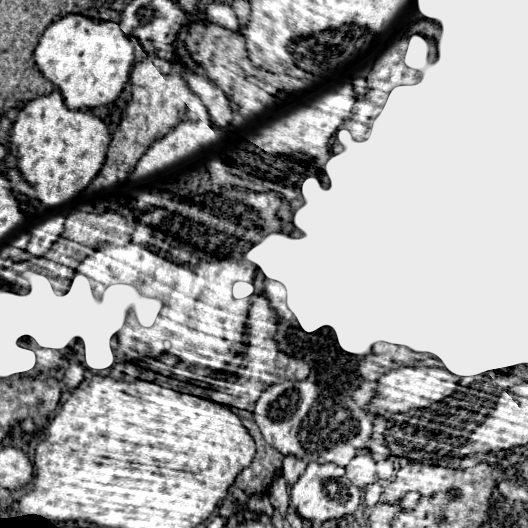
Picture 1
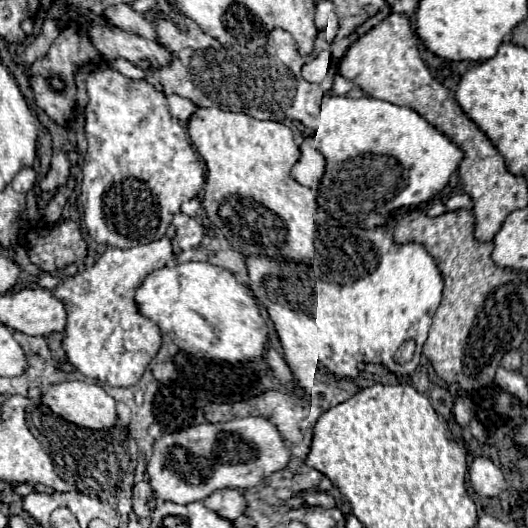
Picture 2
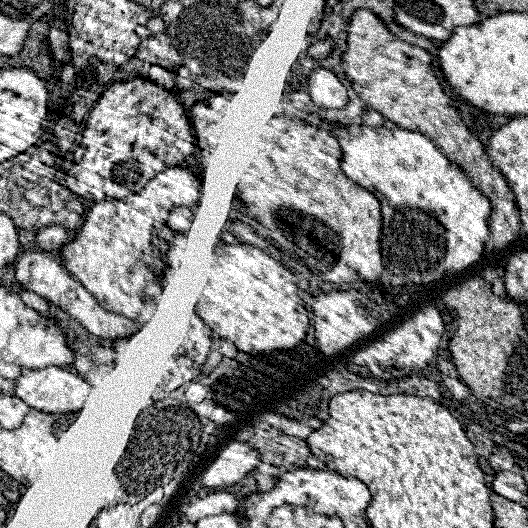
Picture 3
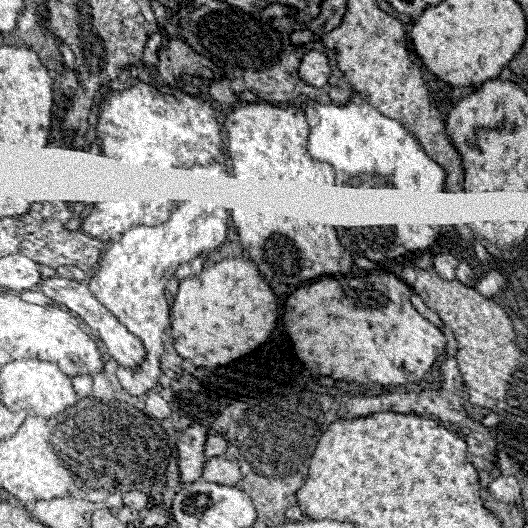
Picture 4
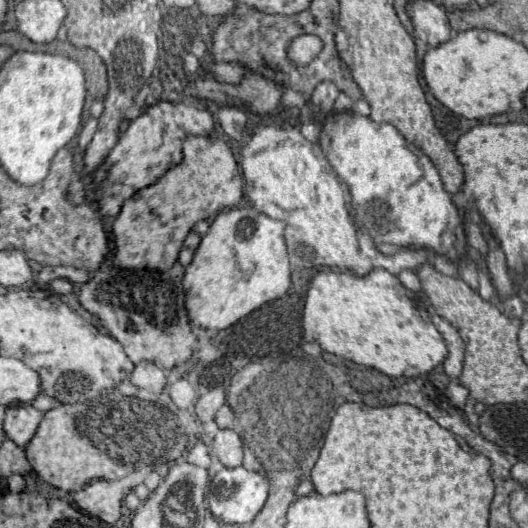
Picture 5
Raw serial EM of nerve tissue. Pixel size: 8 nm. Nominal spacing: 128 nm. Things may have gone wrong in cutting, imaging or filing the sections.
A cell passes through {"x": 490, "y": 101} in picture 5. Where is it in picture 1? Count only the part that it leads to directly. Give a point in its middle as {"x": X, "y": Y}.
{"x": 90, "y": 64}

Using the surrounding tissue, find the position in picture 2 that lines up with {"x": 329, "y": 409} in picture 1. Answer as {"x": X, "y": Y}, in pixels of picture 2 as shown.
{"x": 176, "y": 448}

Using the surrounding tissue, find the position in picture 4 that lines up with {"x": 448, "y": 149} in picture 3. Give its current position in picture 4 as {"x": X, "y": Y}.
{"x": 403, "y": 119}

